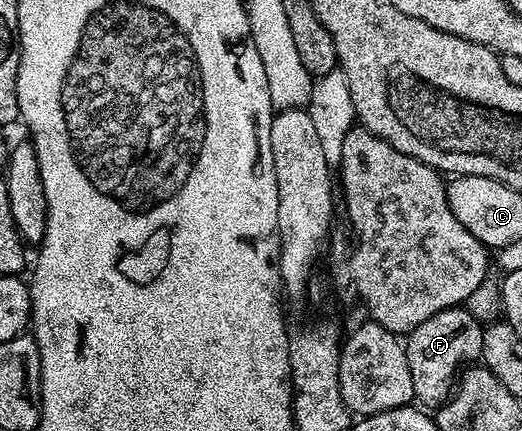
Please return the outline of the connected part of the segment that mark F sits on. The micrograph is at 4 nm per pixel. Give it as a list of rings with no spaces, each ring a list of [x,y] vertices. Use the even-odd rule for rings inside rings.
[[[454,306],[451,310],[436,312],[436,316],[424,320],[424,324],[405,335],[404,345],[414,397],[423,407],[441,406],[450,397],[463,367],[481,359],[483,329],[483,323],[469,309]]]

